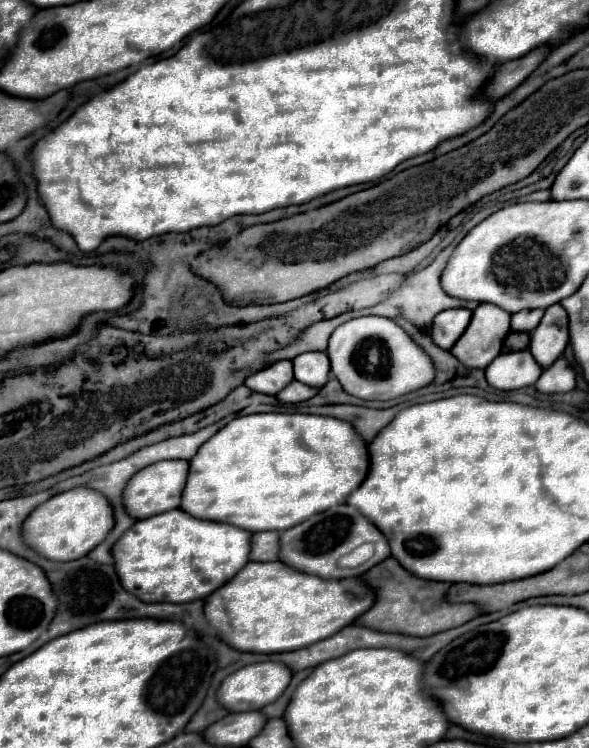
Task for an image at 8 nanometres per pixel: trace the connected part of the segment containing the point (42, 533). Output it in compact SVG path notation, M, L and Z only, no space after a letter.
M76 487L50 497L44 505L36 507L24 521L24 541L42 557L52 561L74 561L86 557L104 537L108 537L114 525L114 509L108 509L104 495L94 493L88 487Z

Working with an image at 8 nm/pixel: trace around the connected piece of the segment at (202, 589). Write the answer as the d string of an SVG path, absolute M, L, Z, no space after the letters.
M182 509L166 511L136 521L120 537L120 541L114 545L116 573L120 575L122 587L146 603L154 603L154 601L190 603L196 599L206 599L210 593L226 585L248 563L248 537L252 537L250 531L240 531L238 527L228 523L196 519Z

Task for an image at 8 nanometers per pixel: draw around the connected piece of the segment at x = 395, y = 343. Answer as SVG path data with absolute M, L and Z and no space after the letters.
M358 317L346 321L332 333L326 353L330 357L332 373L342 383L344 391L368 401L398 399L430 385L432 377L436 377L428 353L388 317Z

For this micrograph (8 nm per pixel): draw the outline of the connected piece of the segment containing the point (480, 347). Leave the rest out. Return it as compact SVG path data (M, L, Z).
M480 303L468 329L452 347L452 355L466 367L488 367L492 357L500 353L504 337L510 333L510 313L492 303Z

